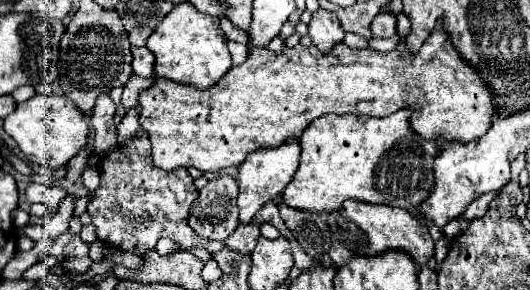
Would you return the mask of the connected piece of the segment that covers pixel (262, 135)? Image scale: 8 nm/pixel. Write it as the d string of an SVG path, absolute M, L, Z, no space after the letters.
M443 20L437 22L435 30L431 32L431 36L423 42L423 46L419 48L417 54L409 52L405 46L397 48L397 50L391 50L391 52L375 52L375 50L357 50L357 48L349 48L345 42L337 42L331 52L321 52L317 50L313 44L311 46L303 46L303 44L297 44L293 48L285 46L281 52L271 52L269 48L255 48L255 50L249 50L249 56L243 64L239 66L231 66L231 70L227 70L225 78L221 78L217 84L213 84L211 88L207 90L199 90L195 86L183 86L183 84L177 84L177 82L171 82L167 78L155 78L155 82L147 88L147 90L141 90L139 92L139 124L143 130L147 130L149 134L149 140L151 140L151 146L153 146L153 164L161 170L175 170L179 166L195 166L203 172L217 172L221 168L229 168L229 166L239 166L245 156L253 150L259 150L259 148L273 148L273 146L279 146L285 142L285 138L289 136L295 136L299 138L301 136L301 130L305 130L315 118L323 116L323 114L365 114L365 116L387 116L395 110L401 110L403 106L411 106L415 112L411 116L411 126L415 132L419 132L423 138L427 140L435 140L437 136L445 136L447 140L459 140L459 142L467 142L467 140L475 140L479 136L483 136L489 126L493 124L495 120L495 108L497 104L493 102L495 100L495 92L489 88L489 84L481 78L481 72L471 66L459 52L457 48L453 46L451 42L451 36L443 30Z

